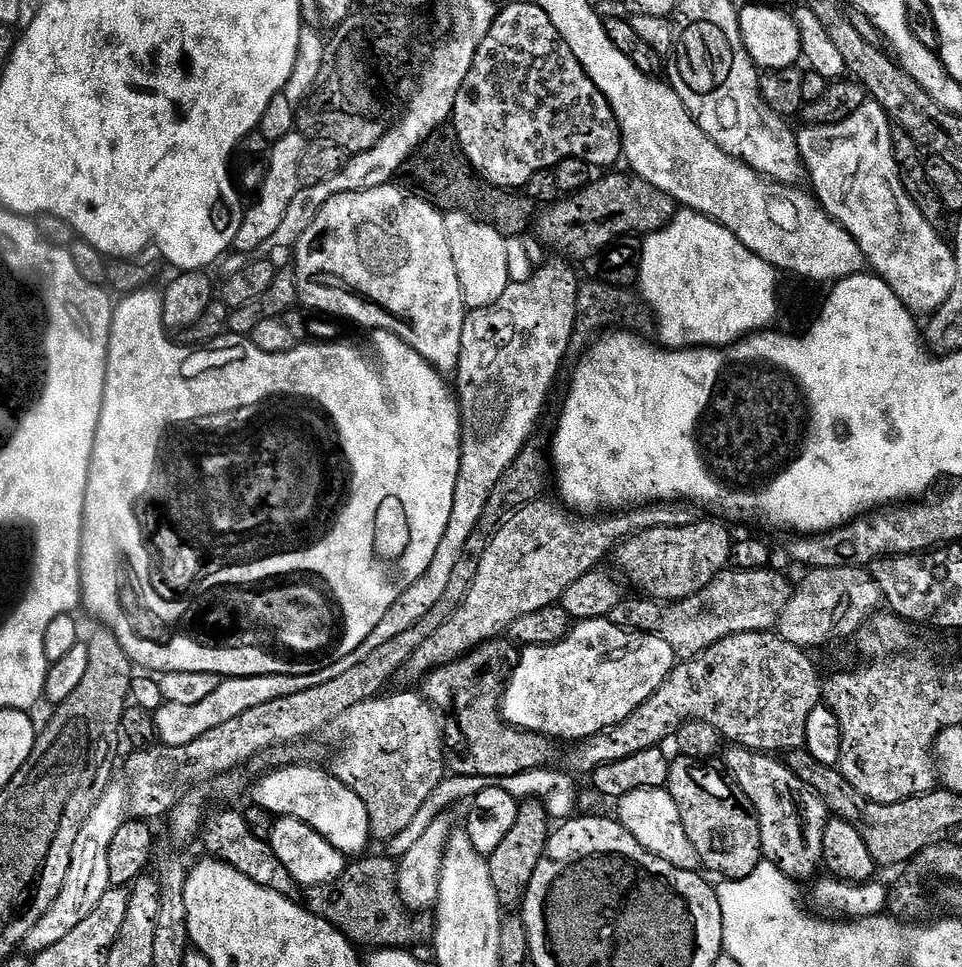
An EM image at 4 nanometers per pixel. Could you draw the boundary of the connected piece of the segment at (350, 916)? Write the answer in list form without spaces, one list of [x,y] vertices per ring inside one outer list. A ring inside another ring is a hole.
[[[372,856],[369,860],[360,860],[357,859],[355,862],[357,864],[352,864],[349,868],[345,867],[343,871],[341,871],[340,877],[334,881],[331,885],[330,891],[332,893],[328,896],[329,889],[324,886],[316,886],[311,889],[312,892],[312,904],[310,903],[311,911],[315,912],[317,916],[328,921],[329,924],[333,924],[335,928],[340,929],[341,932],[344,933],[345,936],[348,937],[349,940],[355,942],[357,945],[360,944],[372,944],[371,946],[404,946],[407,945],[408,936],[404,933],[404,927],[407,926],[408,920],[404,917],[405,909],[402,907],[401,896],[397,889],[397,865],[395,863],[390,862],[388,860],[383,860],[380,856]]]

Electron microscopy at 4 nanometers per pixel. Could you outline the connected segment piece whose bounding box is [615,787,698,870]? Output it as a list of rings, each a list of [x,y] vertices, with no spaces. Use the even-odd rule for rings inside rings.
[[[663,787],[639,788],[619,797],[615,815],[625,830],[648,852],[660,856],[675,868],[695,869],[698,864],[696,848],[688,843],[688,835],[682,822],[680,807],[674,802],[672,793]]]

